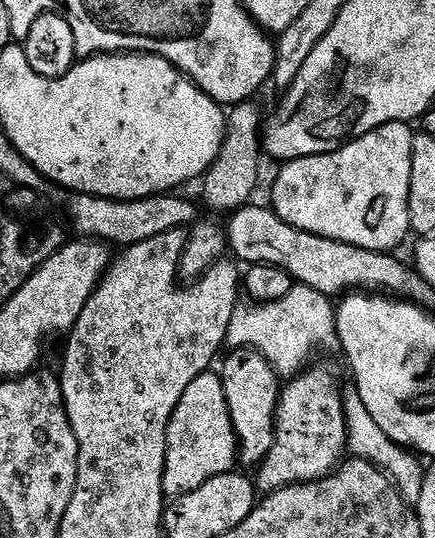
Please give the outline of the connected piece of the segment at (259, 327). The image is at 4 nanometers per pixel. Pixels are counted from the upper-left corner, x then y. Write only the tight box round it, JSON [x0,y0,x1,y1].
[226,287,337,379]

